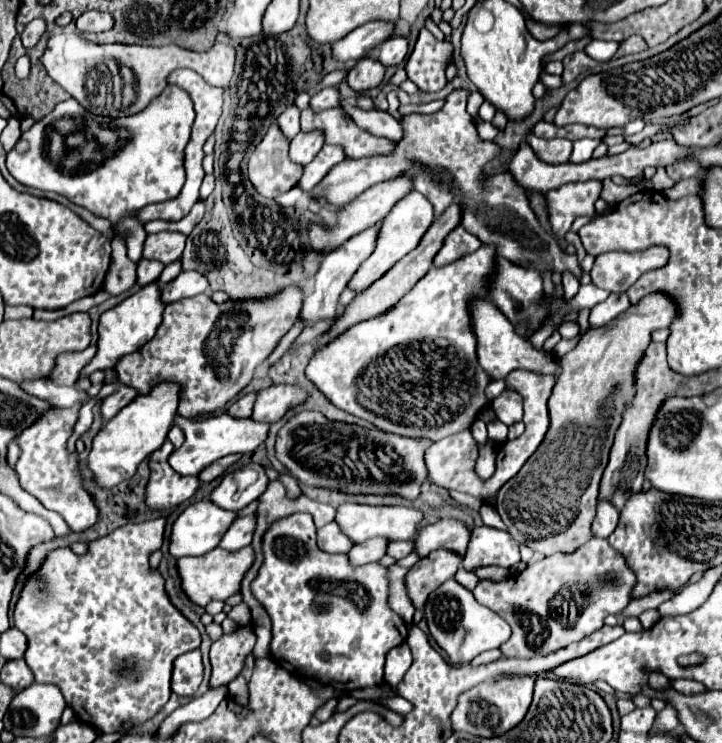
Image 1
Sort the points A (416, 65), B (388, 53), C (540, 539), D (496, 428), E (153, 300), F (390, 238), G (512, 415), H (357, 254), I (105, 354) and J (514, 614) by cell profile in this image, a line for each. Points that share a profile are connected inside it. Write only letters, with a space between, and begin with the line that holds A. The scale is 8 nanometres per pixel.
A
B
C
D
E I
F
G
H
J

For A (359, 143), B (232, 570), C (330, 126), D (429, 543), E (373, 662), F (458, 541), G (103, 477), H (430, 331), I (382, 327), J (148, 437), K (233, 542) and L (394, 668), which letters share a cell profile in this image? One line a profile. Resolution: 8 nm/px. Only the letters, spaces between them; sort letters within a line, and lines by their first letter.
A C
B
D F
E
G J
H I
K
L

